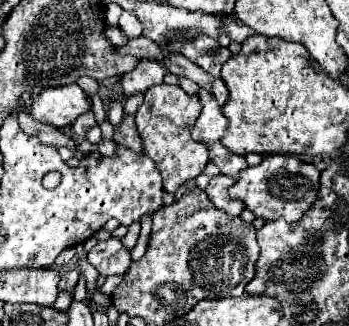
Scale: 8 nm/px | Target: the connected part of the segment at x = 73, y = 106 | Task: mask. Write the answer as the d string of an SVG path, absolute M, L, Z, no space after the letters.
M70 83L42 89L40 95L32 97L30 109L34 119L62 129L64 125L70 125L78 115L88 111L90 105L84 97L84 91L76 83Z

